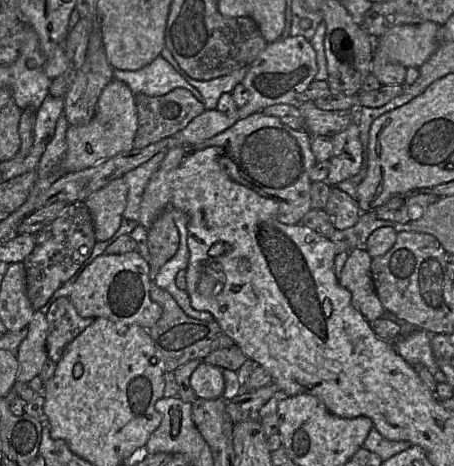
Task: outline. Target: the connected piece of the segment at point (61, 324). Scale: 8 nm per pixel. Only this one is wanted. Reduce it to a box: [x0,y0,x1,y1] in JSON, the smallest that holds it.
[45,296,95,364]

